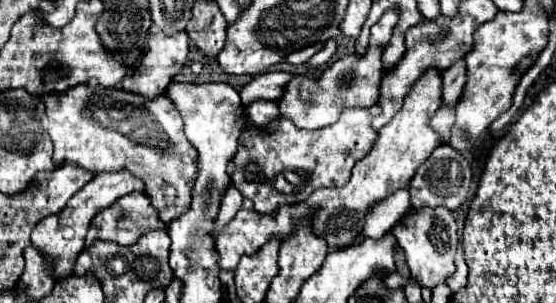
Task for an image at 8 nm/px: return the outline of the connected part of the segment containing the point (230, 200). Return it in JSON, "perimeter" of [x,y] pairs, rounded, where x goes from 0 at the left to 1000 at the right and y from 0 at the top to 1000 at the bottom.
{"perimeter":[[[421,614],[410,620],[410,640],[403,647],[403,673],[396,686],[396,713],[388,719],[388,752],[385,752],[385,772],[381,779],[392,779],[392,766],[403,752],[403,739],[410,739],[410,726],[417,726],[417,713],[432,693],[435,660],[439,653],[432,647],[432,634]]]}

